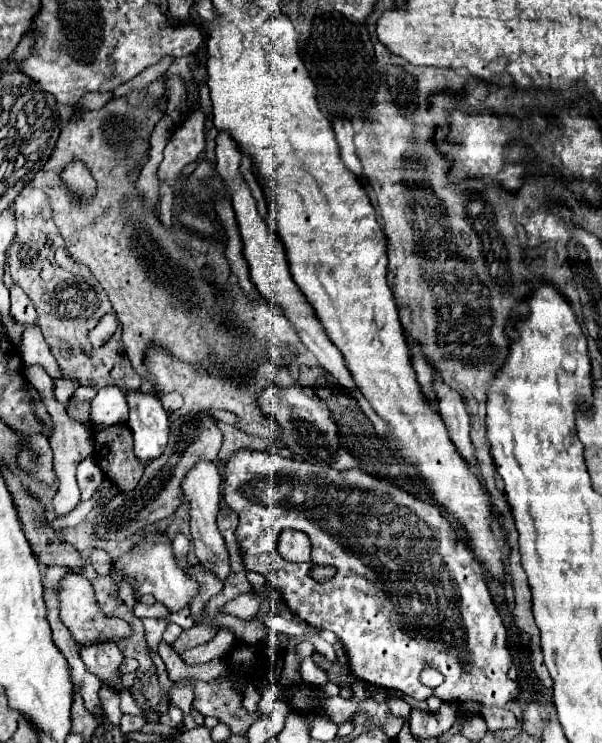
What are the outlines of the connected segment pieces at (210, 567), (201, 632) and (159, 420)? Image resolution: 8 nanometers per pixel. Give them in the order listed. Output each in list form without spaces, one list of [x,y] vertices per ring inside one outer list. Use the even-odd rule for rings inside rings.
[[[197,460],[185,474],[181,482],[185,500],[189,504],[189,530],[191,530],[191,542],[199,560],[199,568],[205,572],[211,572],[219,580],[229,578],[229,554],[223,542],[223,536],[217,530],[217,510],[221,502],[221,476],[219,476],[219,466],[209,460]]]
[[[193,626],[193,628],[189,628],[189,630],[183,630],[183,632],[179,634],[179,638],[171,644],[171,648],[173,648],[177,654],[181,654],[181,652],[193,648],[193,646],[199,646],[199,644],[203,644],[203,642],[209,642],[213,636],[215,636],[215,630],[211,630],[211,628],[207,628],[207,626]]]
[[[143,390],[127,392],[129,404],[129,428],[135,440],[135,454],[139,460],[153,460],[161,456],[169,436],[169,412],[165,410],[161,396]]]

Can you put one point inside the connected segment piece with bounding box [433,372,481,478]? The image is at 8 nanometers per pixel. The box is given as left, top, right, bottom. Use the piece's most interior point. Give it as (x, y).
(452, 409)

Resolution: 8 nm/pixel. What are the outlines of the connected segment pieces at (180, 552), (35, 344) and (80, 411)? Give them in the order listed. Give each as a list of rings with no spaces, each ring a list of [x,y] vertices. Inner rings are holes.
[[[185,534],[175,536],[175,540],[173,540],[173,556],[175,556],[175,560],[185,558],[187,552],[189,552],[189,538]]]
[[[35,324],[25,326],[23,336],[21,336],[21,344],[19,344],[19,352],[21,352],[21,358],[23,358],[25,366],[39,364],[39,366],[43,366],[47,370],[47,374],[51,378],[61,376],[61,370],[57,368],[57,362],[53,360],[53,356],[49,352],[49,346],[45,344],[45,340],[41,336],[39,326],[35,326]]]
[[[83,402],[83,404],[79,404],[79,406],[69,406],[69,408],[67,408],[67,414],[69,414],[75,422],[89,424],[89,408],[91,408],[91,402]]]

